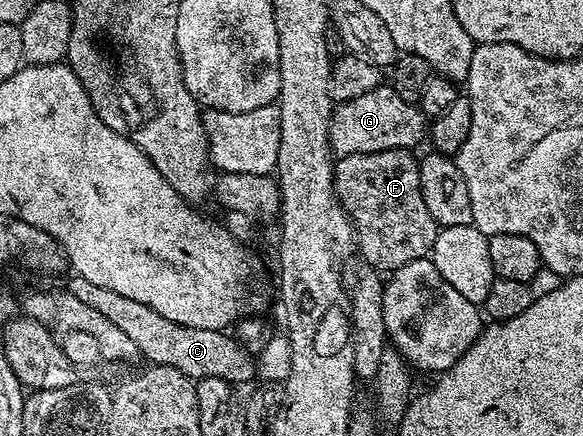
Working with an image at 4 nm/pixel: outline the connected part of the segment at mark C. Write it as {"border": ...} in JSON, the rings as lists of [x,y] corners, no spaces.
{"border":[[[76,275],[70,277],[68,293],[75,295],[75,299],[82,303],[87,303],[87,307],[95,307],[99,315],[115,323],[115,327],[119,327],[119,331],[126,333],[131,343],[135,343],[138,354],[142,358],[145,356],[149,365],[175,367],[194,381],[221,378],[230,385],[236,385],[256,378],[256,362],[236,336],[220,329],[184,327],[171,319],[163,319],[159,311],[143,303],[135,303],[135,299],[127,299],[127,295],[119,295],[119,291],[111,291],[99,283],[90,283]]]}

